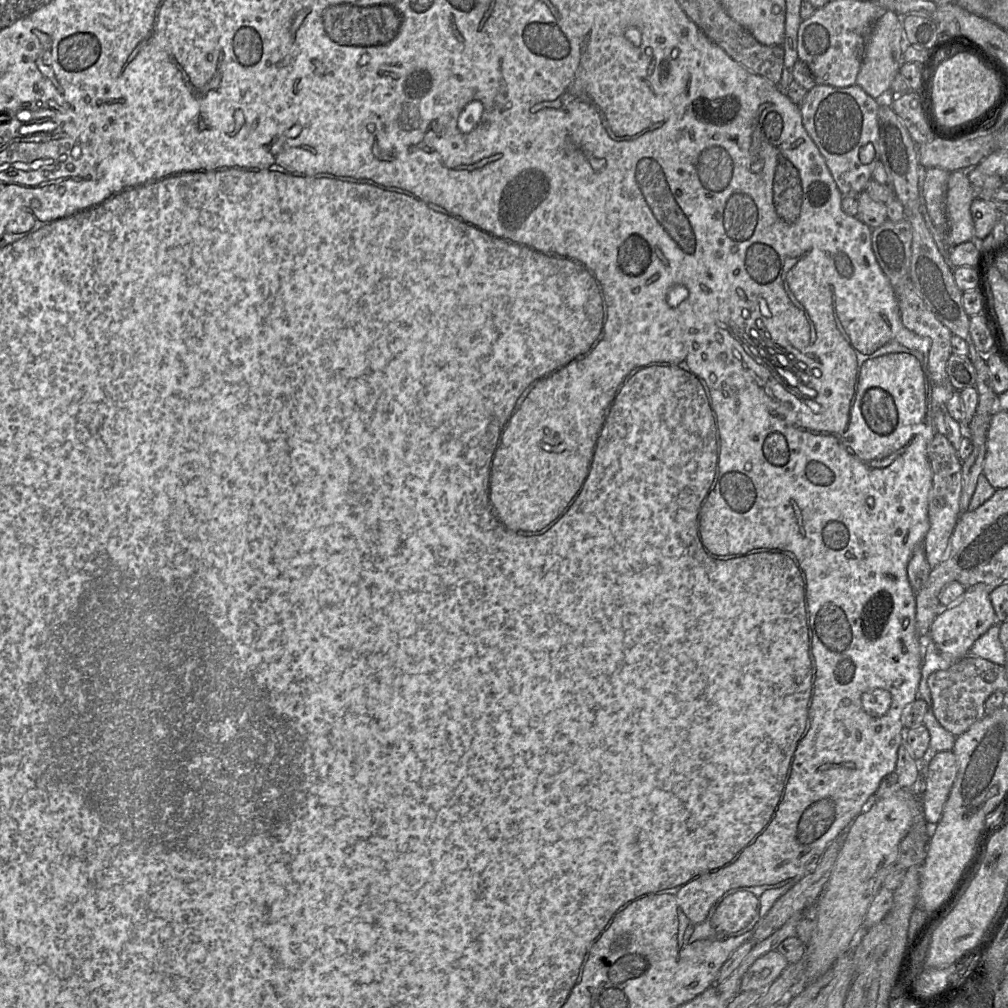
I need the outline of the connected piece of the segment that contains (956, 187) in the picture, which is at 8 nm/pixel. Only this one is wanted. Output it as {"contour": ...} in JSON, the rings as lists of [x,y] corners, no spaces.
{"contour":[[[966,170],[950,172],[946,192],[946,216],[948,232],[945,243],[949,248],[970,241],[974,237],[974,225],[970,206],[975,199],[974,187]]]}

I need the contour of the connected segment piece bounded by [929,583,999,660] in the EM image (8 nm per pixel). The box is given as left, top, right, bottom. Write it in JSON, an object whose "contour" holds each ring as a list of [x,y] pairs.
{"contour":[[[983,583],[966,588],[960,598],[937,615],[931,625],[929,637],[939,651],[960,660],[969,654],[972,645],[980,636],[991,626],[999,623],[990,600],[990,593],[994,588],[996,587],[990,587]]]}

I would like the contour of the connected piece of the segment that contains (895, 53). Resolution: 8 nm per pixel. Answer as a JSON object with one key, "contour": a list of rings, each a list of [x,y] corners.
{"contour":[[[883,10],[876,20],[866,45],[856,84],[869,96],[879,98],[890,91],[890,85],[903,63],[905,38],[902,17],[891,10]]]}

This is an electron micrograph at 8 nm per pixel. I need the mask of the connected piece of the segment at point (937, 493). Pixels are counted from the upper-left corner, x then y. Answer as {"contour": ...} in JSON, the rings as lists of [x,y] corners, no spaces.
{"contour":[[[940,433],[935,434],[927,448],[933,477],[932,487],[928,496],[929,530],[924,539],[924,550],[931,568],[936,567],[941,562],[961,514],[960,497],[962,493],[963,461],[960,460],[957,452],[950,441]]]}

